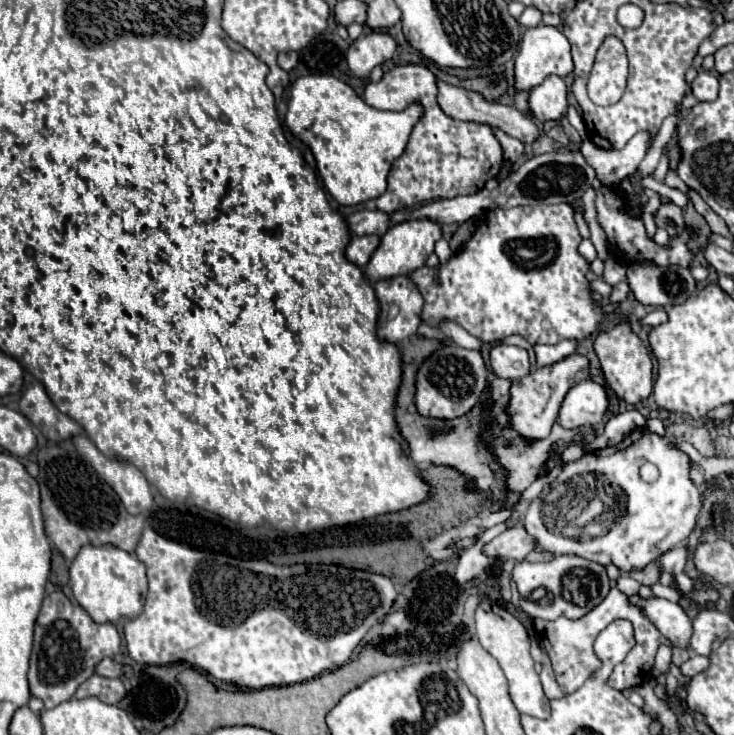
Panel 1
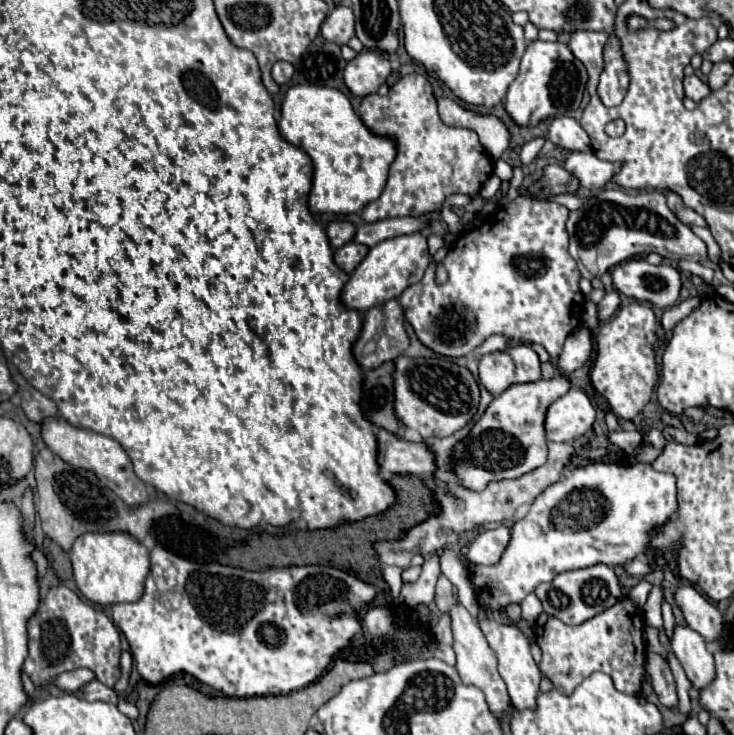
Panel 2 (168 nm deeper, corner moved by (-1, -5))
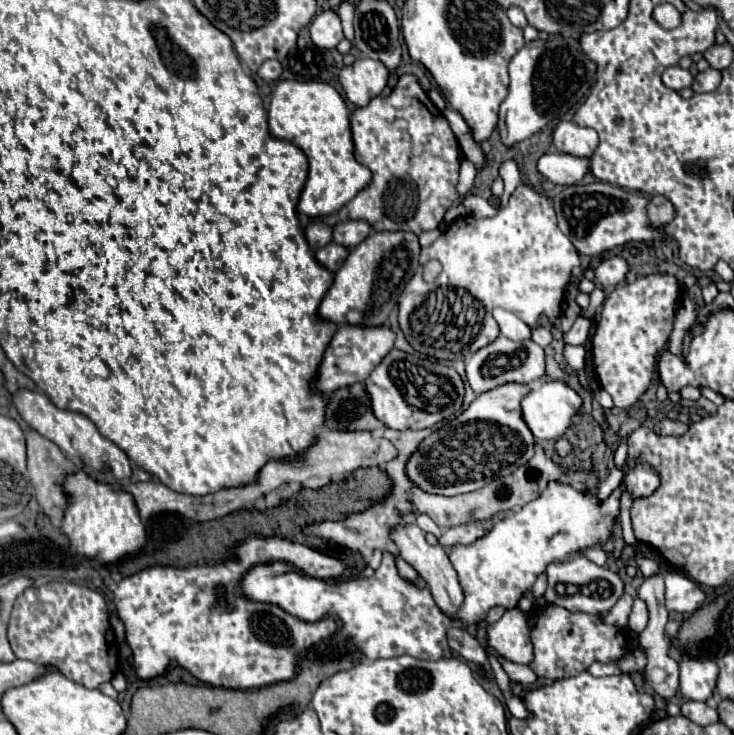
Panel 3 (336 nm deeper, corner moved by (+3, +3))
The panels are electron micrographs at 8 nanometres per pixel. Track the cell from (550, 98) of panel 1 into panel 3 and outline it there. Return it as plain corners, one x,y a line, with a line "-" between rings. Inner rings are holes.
561,122
553,132
553,144
565,154
575,154
577,158
591,158
599,136
591,128
581,128
575,122

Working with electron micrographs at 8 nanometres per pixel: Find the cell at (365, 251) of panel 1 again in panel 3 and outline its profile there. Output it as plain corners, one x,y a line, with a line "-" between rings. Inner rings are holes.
331,242
331,244
327,244
325,248
319,248
319,250
315,252
315,260
317,260
323,268
327,268
331,274
335,274
335,272
339,270
339,266
343,264
343,258
347,258
347,252
349,252
347,248

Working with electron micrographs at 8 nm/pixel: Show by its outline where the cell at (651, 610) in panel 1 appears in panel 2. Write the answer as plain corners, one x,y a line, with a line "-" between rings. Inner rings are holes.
675,624
671,636
671,650
685,668
687,678
693,682
695,690
701,690
713,680
715,676
713,656
707,650
705,640
695,630
691,630
689,626

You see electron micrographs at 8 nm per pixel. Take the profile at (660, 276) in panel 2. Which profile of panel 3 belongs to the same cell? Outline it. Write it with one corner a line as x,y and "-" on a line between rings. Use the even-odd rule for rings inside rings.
617,256
607,258
595,268
595,282
601,286
617,286
625,280
627,270
629,270
629,266
625,260
621,260

